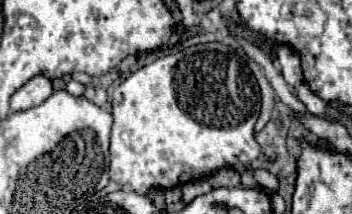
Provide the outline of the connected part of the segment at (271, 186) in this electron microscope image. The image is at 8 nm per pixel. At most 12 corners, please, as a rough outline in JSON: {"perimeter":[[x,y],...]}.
{"perimeter":[[258,170],[258,182],[272,194],[278,192],[278,178],[266,170]]}

